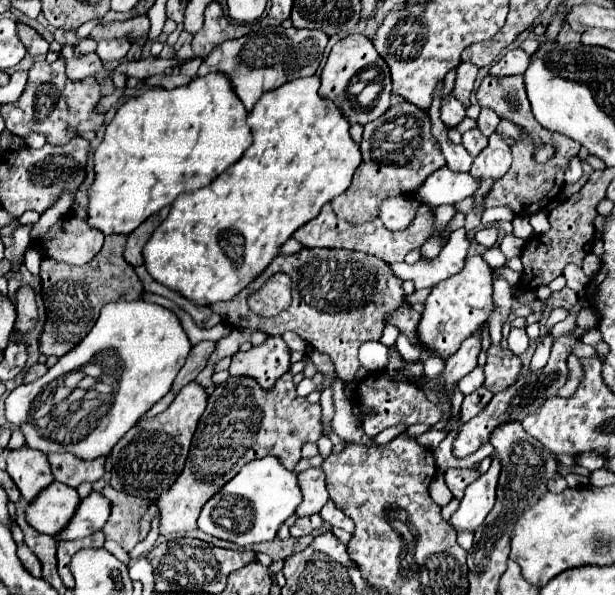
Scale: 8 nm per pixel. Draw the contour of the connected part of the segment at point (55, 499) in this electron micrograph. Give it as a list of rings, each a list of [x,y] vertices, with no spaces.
[[[51,482],[49,488],[41,490],[41,494],[25,506],[25,518],[37,532],[55,536],[67,526],[77,506],[79,496],[75,488],[61,482]]]

